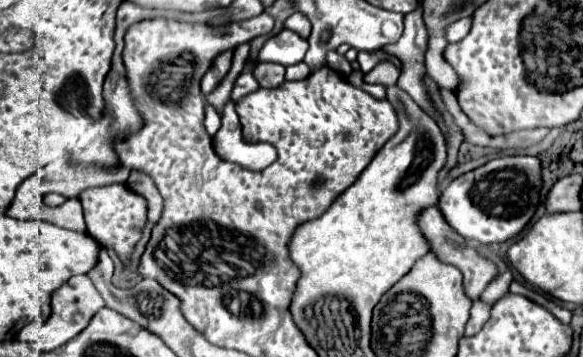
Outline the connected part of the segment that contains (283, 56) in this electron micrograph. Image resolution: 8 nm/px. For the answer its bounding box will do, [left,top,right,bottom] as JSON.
[257,29,305,65]

